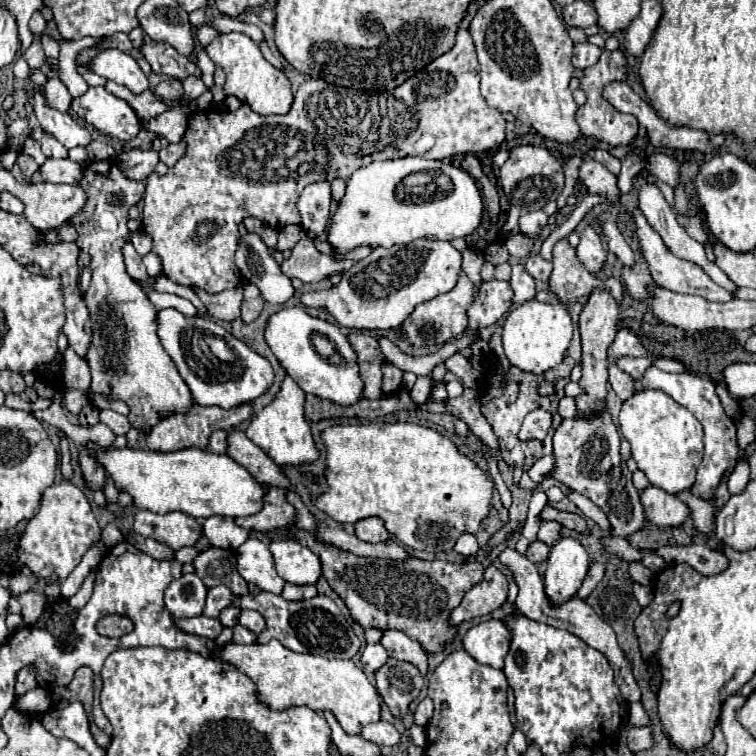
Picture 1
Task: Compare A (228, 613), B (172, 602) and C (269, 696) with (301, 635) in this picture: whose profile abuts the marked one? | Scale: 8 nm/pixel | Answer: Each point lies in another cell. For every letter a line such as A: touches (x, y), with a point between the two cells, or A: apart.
A: touches (227, 606)
B: touches (204, 601)
C: touches (301, 652)

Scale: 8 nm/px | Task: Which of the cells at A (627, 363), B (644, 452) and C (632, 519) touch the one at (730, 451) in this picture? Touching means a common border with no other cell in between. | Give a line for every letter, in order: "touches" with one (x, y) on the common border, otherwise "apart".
A: touches (644, 373)
B: touches (691, 413)
C: apart

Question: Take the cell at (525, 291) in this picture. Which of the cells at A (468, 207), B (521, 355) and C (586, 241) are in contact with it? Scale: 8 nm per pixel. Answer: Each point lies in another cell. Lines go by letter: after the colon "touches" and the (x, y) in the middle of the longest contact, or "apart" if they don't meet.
A: apart
B: touches (524, 301)
C: apart

